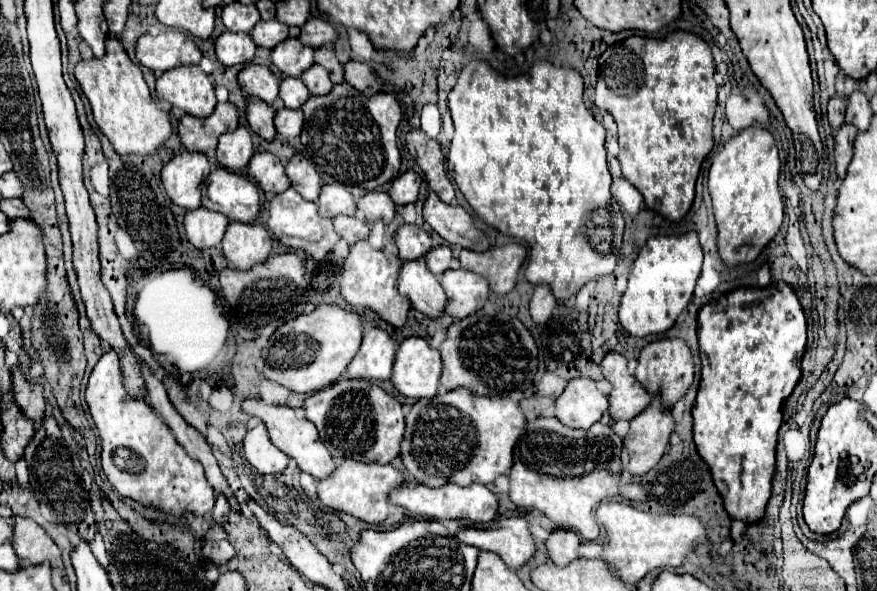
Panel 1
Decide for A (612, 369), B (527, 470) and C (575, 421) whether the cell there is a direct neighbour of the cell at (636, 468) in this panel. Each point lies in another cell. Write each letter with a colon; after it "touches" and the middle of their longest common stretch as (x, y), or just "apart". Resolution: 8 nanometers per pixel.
A: touches (643, 410)
B: touches (621, 456)
C: apart

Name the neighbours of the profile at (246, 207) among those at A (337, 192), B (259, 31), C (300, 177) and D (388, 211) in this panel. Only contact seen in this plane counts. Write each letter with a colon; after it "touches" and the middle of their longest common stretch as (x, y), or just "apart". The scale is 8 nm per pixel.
A: apart
B: apart
C: apart
D: apart

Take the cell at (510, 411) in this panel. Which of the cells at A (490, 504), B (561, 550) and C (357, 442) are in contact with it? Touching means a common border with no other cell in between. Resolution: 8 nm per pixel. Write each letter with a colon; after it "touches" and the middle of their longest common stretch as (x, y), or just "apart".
A: touches (450, 482)
B: apart
C: touches (403, 433)

